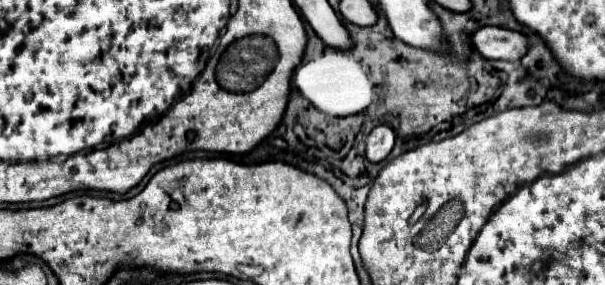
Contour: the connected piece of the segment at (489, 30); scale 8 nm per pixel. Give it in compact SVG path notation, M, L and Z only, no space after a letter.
M484 26L472 34L472 42L476 50L490 60L520 60L528 52L528 40L522 32Z

